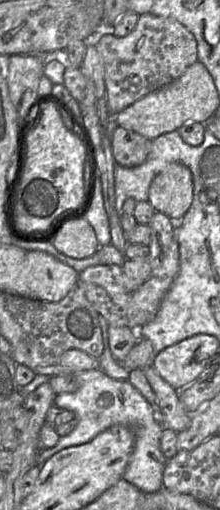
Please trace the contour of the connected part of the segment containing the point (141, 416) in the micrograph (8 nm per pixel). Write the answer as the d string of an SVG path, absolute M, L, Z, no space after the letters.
M59 364L36 366L32 370L35 374L43 374L49 377L72 376L79 385L77 391L57 394L53 400L53 404L57 407L73 411L76 414L76 427L68 435L60 437L57 444L52 448L41 450L37 465L42 466L43 463L64 448L85 444L112 426L124 425L132 429L135 443L123 478L143 493L155 493L163 488L164 472L168 461L160 448L163 426L158 420L156 408L145 399L128 379L113 379L99 368L74 370Z

